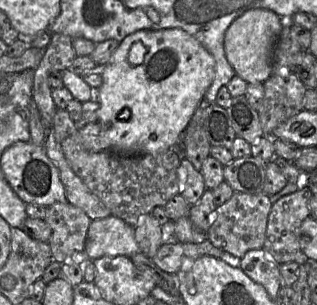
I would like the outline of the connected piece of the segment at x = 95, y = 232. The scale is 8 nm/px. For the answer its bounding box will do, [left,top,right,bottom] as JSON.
[84,216,140,260]

